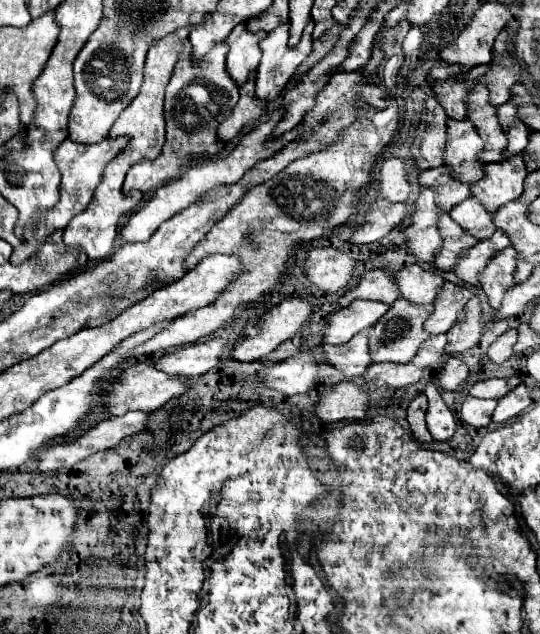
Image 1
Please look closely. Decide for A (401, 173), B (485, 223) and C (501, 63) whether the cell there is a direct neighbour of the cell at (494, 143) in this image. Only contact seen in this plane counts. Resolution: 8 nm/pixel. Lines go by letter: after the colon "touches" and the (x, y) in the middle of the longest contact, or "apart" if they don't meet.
A: apart
B: apart
C: touches (489, 93)

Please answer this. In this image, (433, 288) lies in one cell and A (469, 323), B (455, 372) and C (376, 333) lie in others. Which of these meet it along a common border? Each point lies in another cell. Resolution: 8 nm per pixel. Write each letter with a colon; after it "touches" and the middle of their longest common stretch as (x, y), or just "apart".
A: apart
B: apart
C: touches (416, 303)

